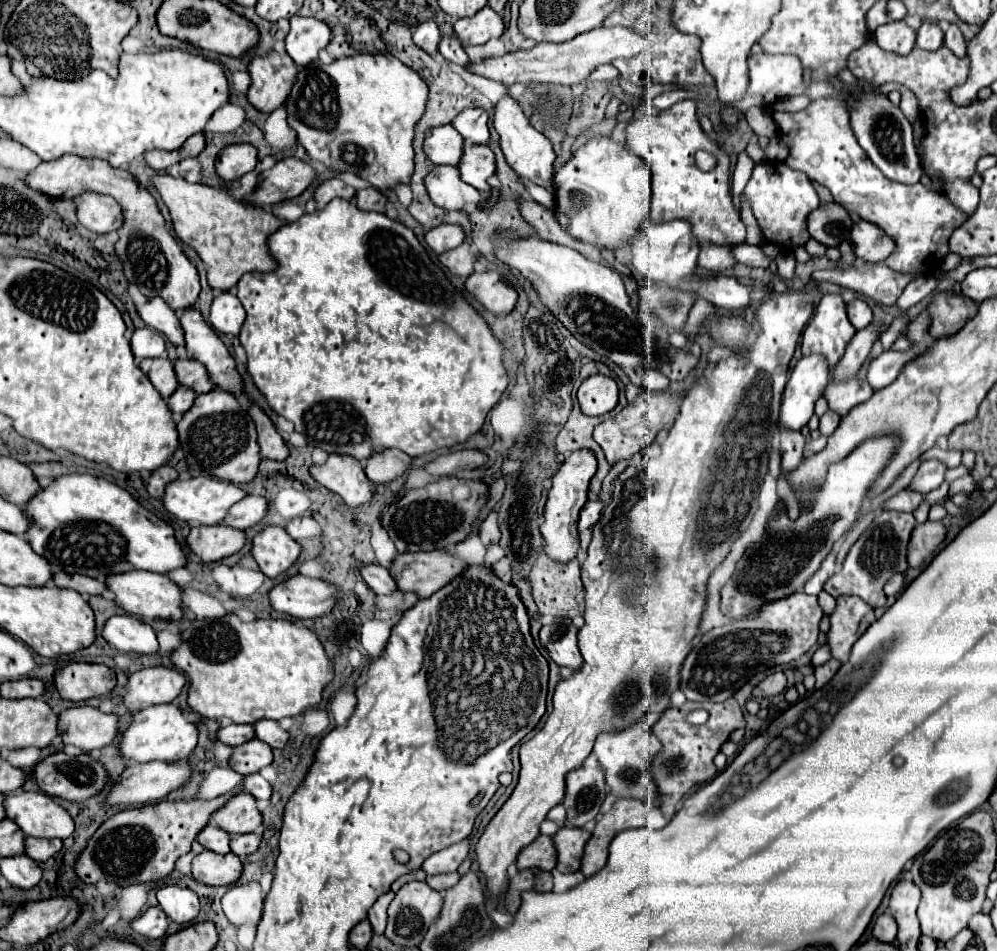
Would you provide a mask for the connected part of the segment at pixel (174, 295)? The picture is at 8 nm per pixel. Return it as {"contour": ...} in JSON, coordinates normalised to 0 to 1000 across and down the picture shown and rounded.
{"contour":[[[67,162],[53,170],[41,170],[35,179],[27,183],[25,193],[51,208],[71,210],[87,200],[113,206],[123,217],[123,227],[125,227],[125,233],[117,244],[119,252],[115,257],[115,265],[123,275],[127,294],[137,299],[147,313],[157,313],[157,311],[163,313],[165,320],[176,328],[184,328],[196,320],[202,307],[196,278],[188,273],[180,254],[165,238],[165,229],[161,227],[155,208],[147,202],[147,198],[141,191],[135,191],[135,187],[127,179],[113,177],[109,175],[109,170],[103,168],[83,168],[79,164]]]}

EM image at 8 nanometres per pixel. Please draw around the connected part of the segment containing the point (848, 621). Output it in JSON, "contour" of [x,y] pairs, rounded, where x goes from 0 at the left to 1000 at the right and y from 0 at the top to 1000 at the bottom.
{"contour":[[[842,627],[834,646],[834,660],[829,665],[829,679],[834,690],[848,698],[856,677],[876,652],[876,639],[870,633],[860,627]]]}

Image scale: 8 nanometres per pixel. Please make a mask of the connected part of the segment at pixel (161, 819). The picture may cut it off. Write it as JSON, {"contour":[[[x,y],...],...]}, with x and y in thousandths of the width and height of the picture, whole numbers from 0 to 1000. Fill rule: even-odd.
{"contour":[[[238,831],[208,843],[159,841],[155,845],[145,845],[139,850],[127,850],[123,854],[117,854],[115,858],[111,858],[97,871],[97,875],[89,881],[85,894],[79,898],[75,906],[77,923],[87,930],[99,927],[99,925],[93,925],[93,909],[95,909],[95,913],[99,913],[101,917],[101,925],[107,925],[107,927],[113,925],[117,932],[127,932],[133,927],[157,927],[174,917],[176,904],[192,894],[192,887],[196,881],[208,894],[228,898],[232,879],[226,873],[212,869],[208,864],[212,856],[220,848],[224,848],[234,835],[238,835]]]}

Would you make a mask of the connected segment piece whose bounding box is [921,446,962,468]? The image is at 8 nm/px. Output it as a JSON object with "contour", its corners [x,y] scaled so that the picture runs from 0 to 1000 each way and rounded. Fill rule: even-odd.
{"contour":[[[934,471],[934,473],[930,473],[926,479],[924,479],[924,484],[933,484],[940,483],[945,486],[948,486],[948,489],[951,492],[958,492],[964,489],[965,486],[965,475],[957,474],[957,473],[944,473],[944,471]]]}

